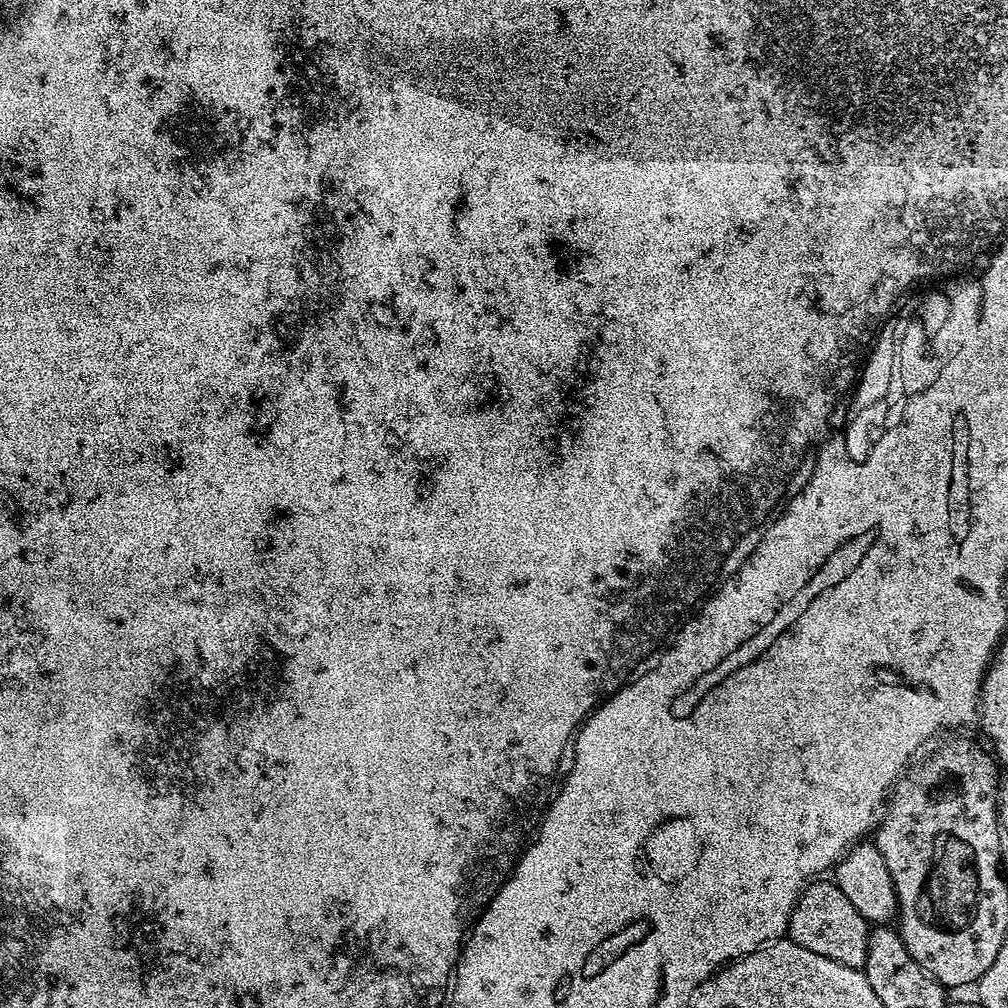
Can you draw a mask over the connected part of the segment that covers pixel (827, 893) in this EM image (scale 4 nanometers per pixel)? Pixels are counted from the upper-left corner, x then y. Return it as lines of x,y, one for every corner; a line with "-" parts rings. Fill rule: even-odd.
817,878
796,899
786,936
798,946
806,946
806,950
813,954
822,954
822,958
842,962
842,966
863,969
869,931
868,921
862,918
862,914
858,914
858,910
854,910
846,894
842,894
842,890
838,890
831,879

